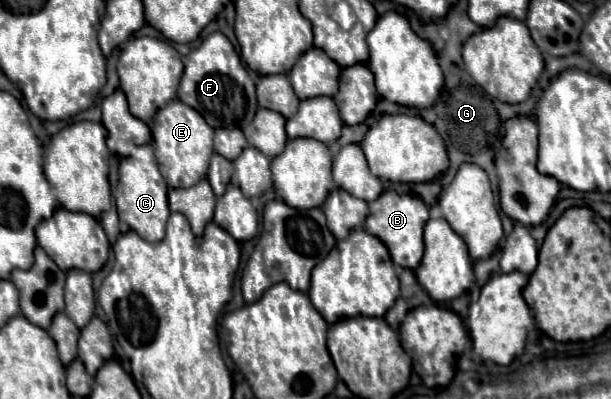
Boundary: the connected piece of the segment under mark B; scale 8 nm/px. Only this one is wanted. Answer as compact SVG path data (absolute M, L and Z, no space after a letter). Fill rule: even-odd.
M383 192L373 204L369 204L369 210L371 214L367 216L365 230L377 236L389 248L389 254L397 266L415 270L423 256L423 228L429 220L427 204L413 194Z

